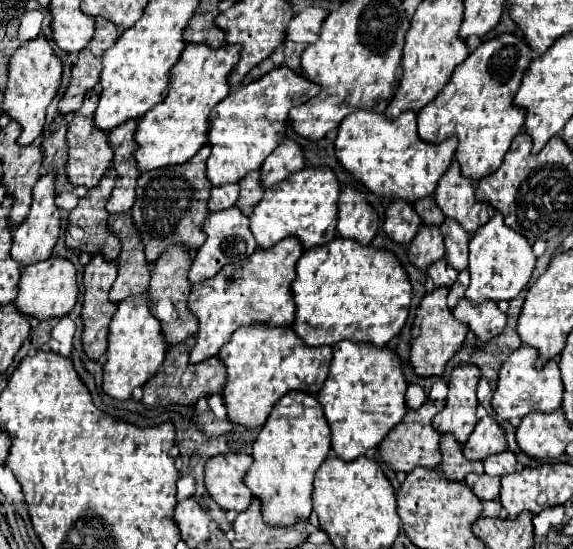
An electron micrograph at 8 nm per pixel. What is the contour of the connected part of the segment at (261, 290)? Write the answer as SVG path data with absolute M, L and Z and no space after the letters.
M287 237L275 245L275 249L255 251L247 261L239 261L235 265L225 265L211 281L203 281L203 285L193 285L187 307L199 321L199 329L195 335L195 347L189 355L189 363L201 363L207 357L219 353L227 337L239 327L245 325L269 325L269 327L287 327L295 317L295 303L291 295L291 283L295 279L295 263L301 257L303 247L295 241L295 237Z

